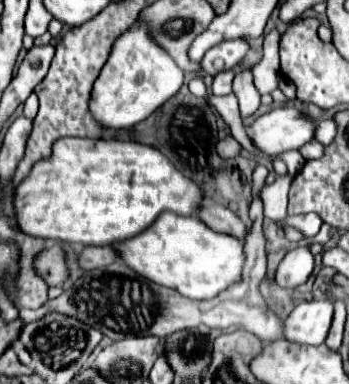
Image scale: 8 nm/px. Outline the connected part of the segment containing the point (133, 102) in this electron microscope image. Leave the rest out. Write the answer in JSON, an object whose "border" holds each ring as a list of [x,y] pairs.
{"border":[[[135,21],[113,45],[109,61],[93,83],[89,111],[95,121],[109,129],[129,129],[147,119],[157,107],[171,99],[183,85],[183,71],[151,39],[147,25]]]}

